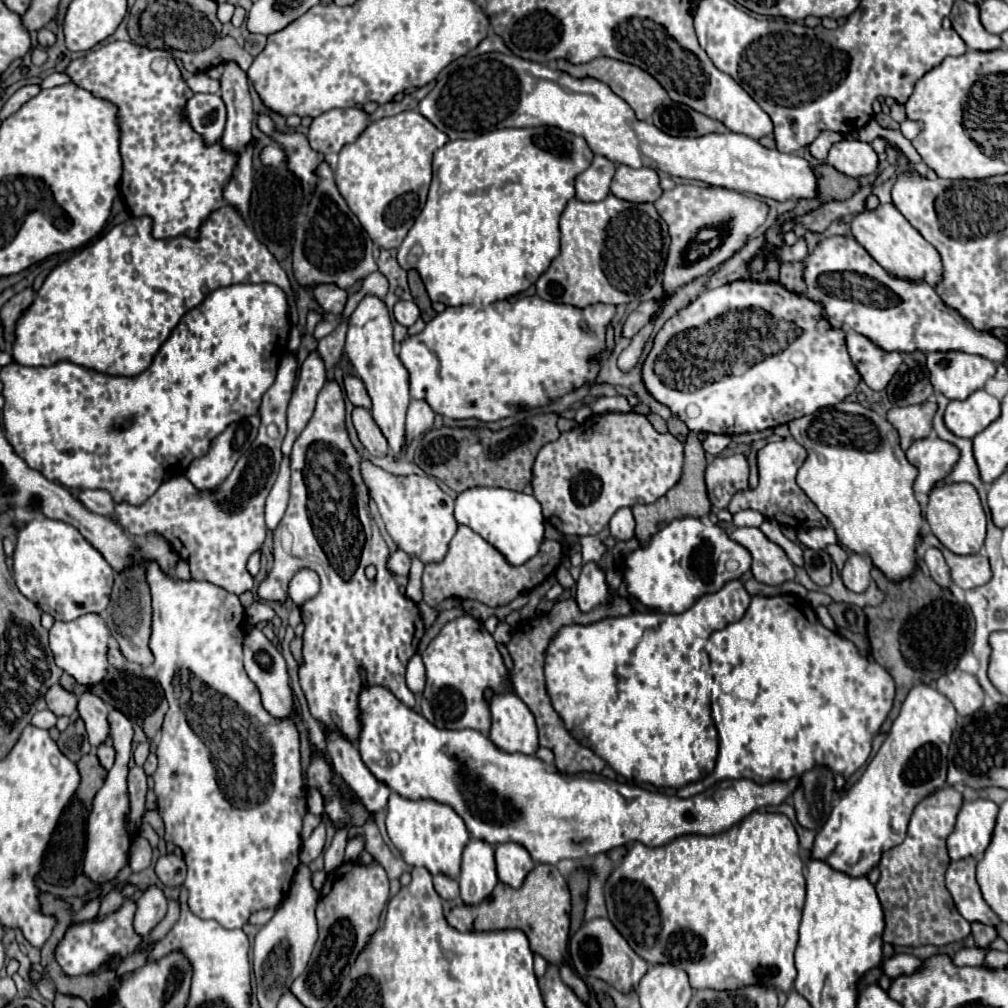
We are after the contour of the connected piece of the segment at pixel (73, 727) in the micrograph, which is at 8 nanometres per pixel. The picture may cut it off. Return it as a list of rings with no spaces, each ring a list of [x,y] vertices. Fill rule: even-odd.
[[[77,719],[75,723],[71,723],[57,739],[57,745],[61,749],[61,753],[71,759],[73,763],[77,763],[83,755],[87,755],[91,751],[91,745],[87,741],[87,733],[83,727],[83,721]]]

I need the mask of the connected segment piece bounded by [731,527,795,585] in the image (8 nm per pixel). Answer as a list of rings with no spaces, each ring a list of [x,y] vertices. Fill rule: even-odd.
[[[737,527],[731,533],[731,539],[747,547],[753,555],[751,573],[759,583],[781,585],[789,579],[795,579],[795,567],[785,555],[785,551],[769,541],[757,527]]]

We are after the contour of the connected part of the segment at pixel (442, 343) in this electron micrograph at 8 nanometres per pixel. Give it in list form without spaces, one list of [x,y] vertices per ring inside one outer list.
[[[523,297],[517,301],[497,301],[485,309],[447,307],[427,327],[401,343],[399,359],[409,371],[411,397],[423,399],[437,415],[449,419],[499,421],[517,415],[525,407],[545,407],[555,399],[579,389],[599,375],[599,355],[605,351],[605,333],[615,317],[615,305],[589,305],[577,309],[571,305],[549,303],[541,297]]]

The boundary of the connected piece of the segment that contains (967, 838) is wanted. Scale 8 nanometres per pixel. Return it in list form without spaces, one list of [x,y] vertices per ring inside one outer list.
[[[989,799],[963,803],[955,829],[947,837],[947,851],[953,861],[965,857],[975,857],[979,861],[983,857],[983,851],[991,841],[997,809],[999,807]]]

